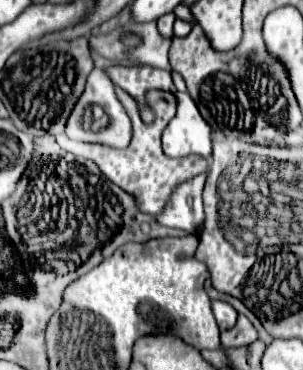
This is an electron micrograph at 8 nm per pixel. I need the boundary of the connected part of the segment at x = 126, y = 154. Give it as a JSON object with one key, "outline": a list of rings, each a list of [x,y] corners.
{"outline":[[[116,87],[116,95],[118,95],[120,103],[124,105],[128,117],[132,119],[134,135],[132,135],[130,145],[126,149],[112,149],[112,147],[104,147],[104,145],[96,145],[96,143],[80,143],[78,149],[74,149],[72,155],[78,153],[84,159],[94,161],[100,167],[100,171],[112,183],[116,183],[118,187],[132,193],[132,197],[136,197],[136,203],[140,205],[142,213],[158,217],[164,211],[166,203],[170,201],[174,189],[180,183],[190,181],[192,177],[204,173],[208,169],[208,161],[204,161],[202,157],[194,157],[194,155],[182,157],[182,159],[170,159],[170,157],[164,155],[162,145],[160,145],[160,137],[162,137],[162,131],[166,129],[166,125],[170,123],[170,119],[176,115],[176,97],[174,97],[174,93],[154,89],[148,95],[148,103],[152,105],[152,109],[156,109],[156,121],[152,125],[142,123],[140,113],[138,113],[138,105],[136,105],[136,101],[132,101],[132,97],[126,91]]]}

